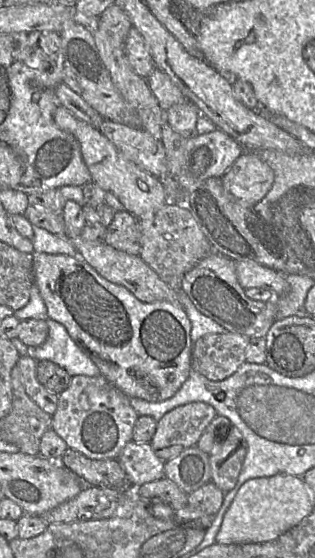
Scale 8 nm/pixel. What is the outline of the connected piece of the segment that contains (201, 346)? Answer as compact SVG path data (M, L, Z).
M227 331L206 334L192 347L191 369L211 381L224 380L245 362L249 343L249 337Z

